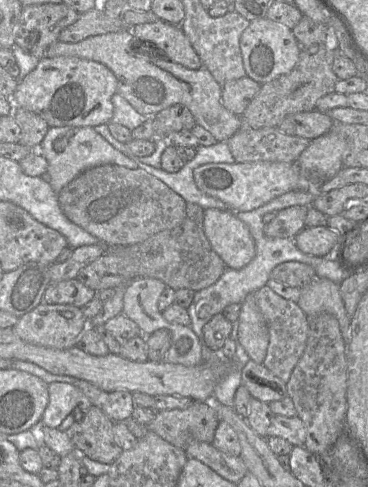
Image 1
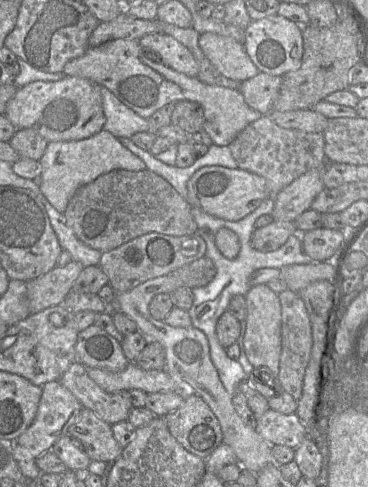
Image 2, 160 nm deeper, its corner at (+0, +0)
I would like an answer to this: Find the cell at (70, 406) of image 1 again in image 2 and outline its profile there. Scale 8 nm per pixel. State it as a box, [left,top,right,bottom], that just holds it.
[15,380,82,458]

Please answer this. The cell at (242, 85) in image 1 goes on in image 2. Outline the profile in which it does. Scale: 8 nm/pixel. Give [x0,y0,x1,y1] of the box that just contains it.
[239,72,281,115]

